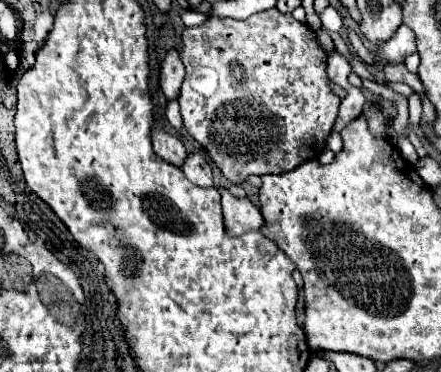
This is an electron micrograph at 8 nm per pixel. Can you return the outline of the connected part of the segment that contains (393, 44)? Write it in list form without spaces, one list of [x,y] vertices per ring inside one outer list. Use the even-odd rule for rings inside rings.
[[[401,23],[387,43],[375,45],[375,53],[381,65],[395,65],[405,61],[405,57],[415,53],[415,31],[411,31],[405,23]]]

